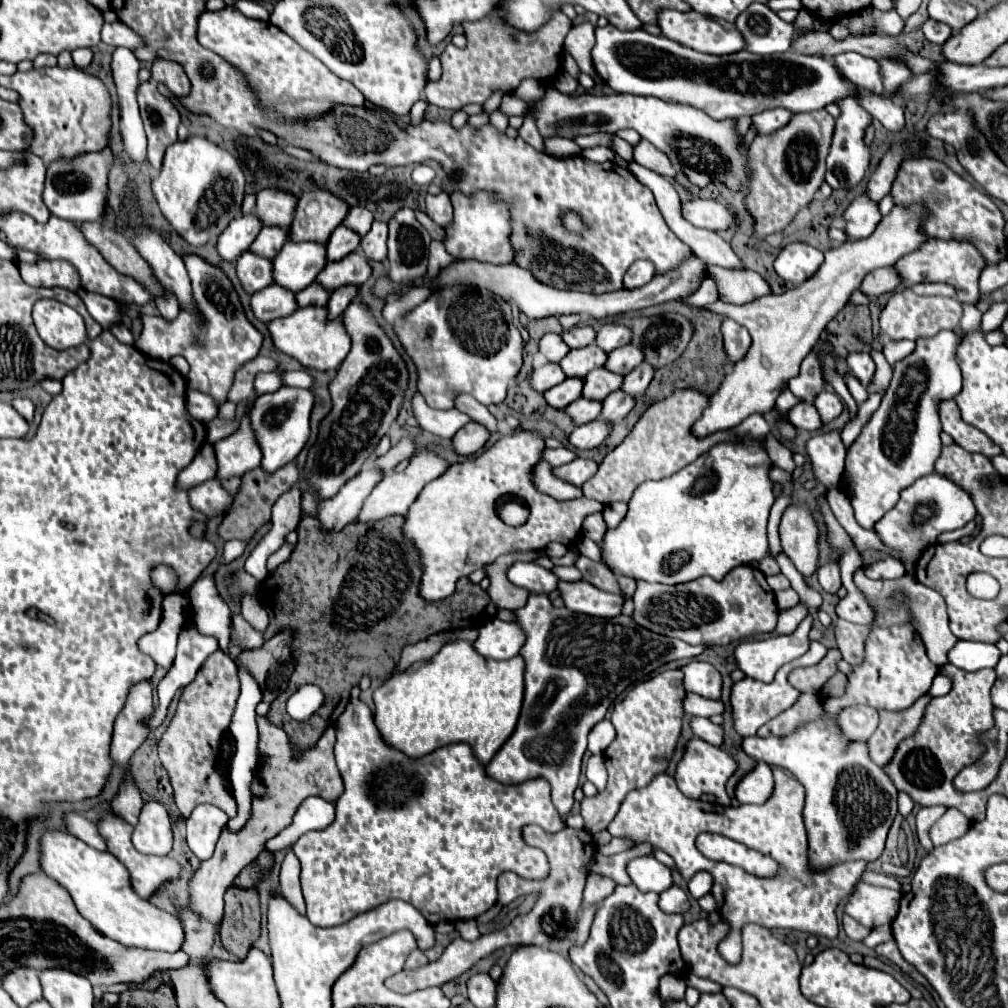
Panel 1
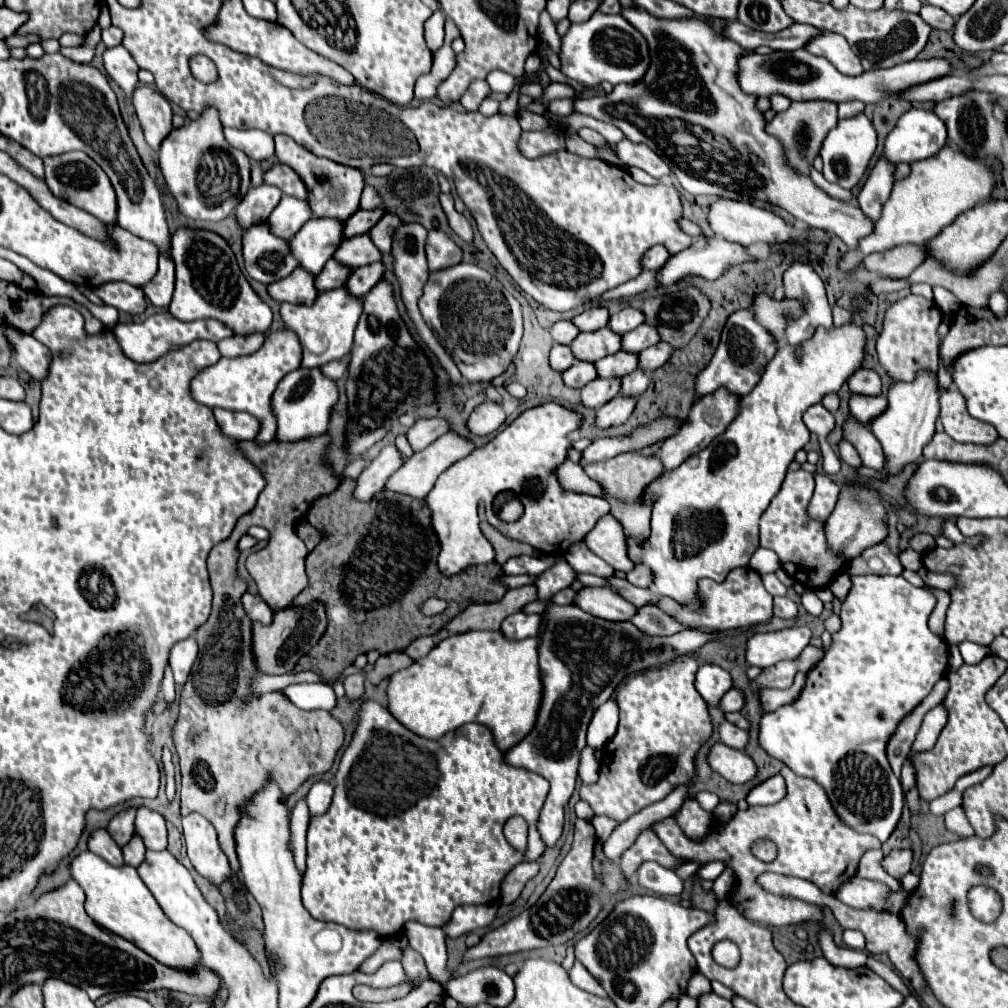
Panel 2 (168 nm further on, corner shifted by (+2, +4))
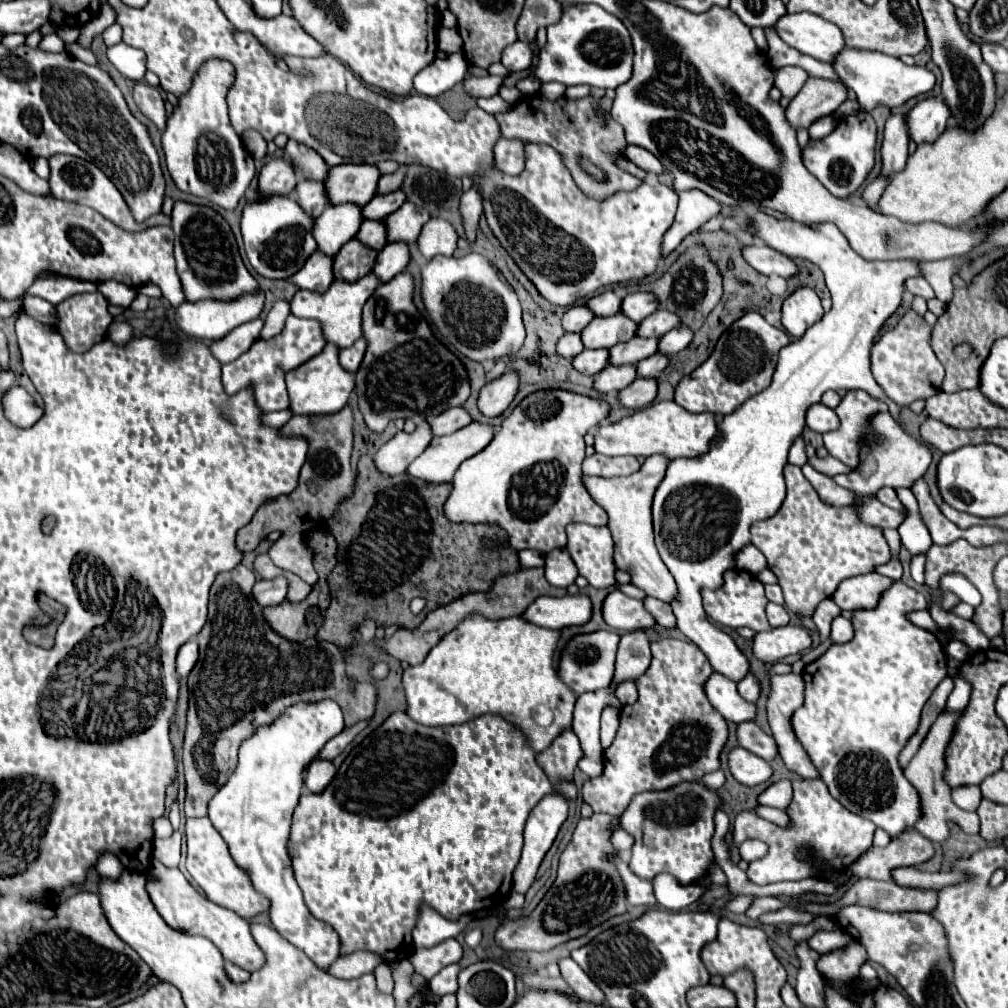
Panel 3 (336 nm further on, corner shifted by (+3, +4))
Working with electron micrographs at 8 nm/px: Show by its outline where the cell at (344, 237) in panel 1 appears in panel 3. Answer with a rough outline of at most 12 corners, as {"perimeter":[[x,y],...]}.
{"perimeter":[[401,190],[375,196],[363,220],[383,220],[405,202]]}

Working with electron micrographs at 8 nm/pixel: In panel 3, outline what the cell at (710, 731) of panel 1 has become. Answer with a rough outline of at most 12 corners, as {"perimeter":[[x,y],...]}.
{"perimeter":[[753,722],[737,726],[737,742],[767,762],[777,754],[773,736]]}

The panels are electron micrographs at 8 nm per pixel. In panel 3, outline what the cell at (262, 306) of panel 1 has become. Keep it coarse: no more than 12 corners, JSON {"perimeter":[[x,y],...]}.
{"perimeter":[[313,252],[289,278],[301,290],[325,292],[333,258]]}

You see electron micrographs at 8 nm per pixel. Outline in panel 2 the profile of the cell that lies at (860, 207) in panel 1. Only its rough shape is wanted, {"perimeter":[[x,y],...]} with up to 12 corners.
{"perimeter":[[880,156],[858,194],[858,206],[872,222],[894,186],[896,166]]}

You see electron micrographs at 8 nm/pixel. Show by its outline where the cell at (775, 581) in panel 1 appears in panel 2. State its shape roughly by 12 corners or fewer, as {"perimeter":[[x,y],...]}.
{"perimeter":[[764,574],[764,588],[772,596],[786,596],[788,588],[776,574]]}

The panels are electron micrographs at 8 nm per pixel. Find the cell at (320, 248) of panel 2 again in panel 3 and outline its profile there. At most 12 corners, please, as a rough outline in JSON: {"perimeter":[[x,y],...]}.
{"perimeter":[[327,206],[313,228],[317,250],[335,256],[355,236],[361,208]]}

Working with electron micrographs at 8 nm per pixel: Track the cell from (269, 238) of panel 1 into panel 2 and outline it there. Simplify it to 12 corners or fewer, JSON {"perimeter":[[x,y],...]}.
{"perimeter":[[282,196],[266,220],[290,240],[308,220],[308,200]]}

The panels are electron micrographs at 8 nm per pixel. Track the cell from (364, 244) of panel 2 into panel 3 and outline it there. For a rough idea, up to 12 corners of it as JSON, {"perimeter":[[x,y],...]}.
{"perimeter":[[363,222],[355,240],[383,250],[387,244],[383,222]]}

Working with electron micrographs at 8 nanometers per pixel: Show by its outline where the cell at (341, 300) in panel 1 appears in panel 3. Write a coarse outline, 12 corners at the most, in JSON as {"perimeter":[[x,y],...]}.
{"perimeter":[[387,244],[375,260],[381,282],[403,272],[409,262],[407,244]]}

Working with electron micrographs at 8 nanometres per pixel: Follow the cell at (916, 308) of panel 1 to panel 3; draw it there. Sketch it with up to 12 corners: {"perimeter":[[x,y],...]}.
{"perimeter":[[907,310],[871,348],[871,370],[901,406],[937,394],[931,326]]}

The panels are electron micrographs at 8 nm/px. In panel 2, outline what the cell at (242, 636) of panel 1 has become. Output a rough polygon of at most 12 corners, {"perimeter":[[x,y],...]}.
{"perimeter":[[242,596],[252,622],[272,622],[274,610],[258,596]]}

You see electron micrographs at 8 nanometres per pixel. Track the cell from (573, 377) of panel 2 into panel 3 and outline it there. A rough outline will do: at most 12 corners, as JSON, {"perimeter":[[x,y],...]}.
{"perimeter":[[583,350],[573,368],[595,376],[607,366],[609,350]]}

